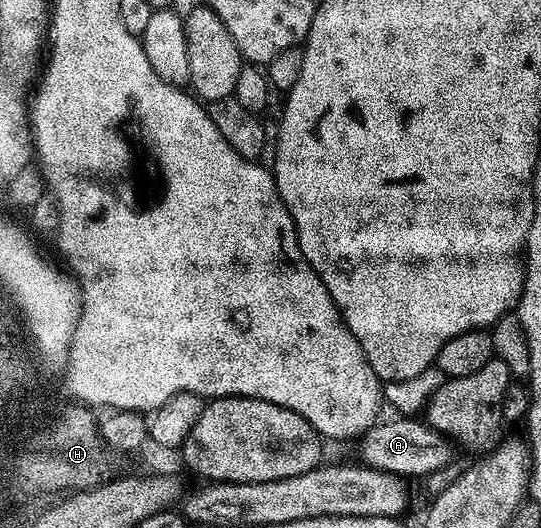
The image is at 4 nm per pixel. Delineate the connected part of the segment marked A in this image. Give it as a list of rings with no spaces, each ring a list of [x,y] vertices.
[[[382,419],[373,427],[368,428],[364,436],[360,437],[360,463],[364,464],[366,468],[394,472],[397,476],[406,478],[429,476],[432,472],[439,471],[449,460],[450,441],[440,436],[435,429],[429,427],[428,423],[422,422],[420,419],[396,419]]]

